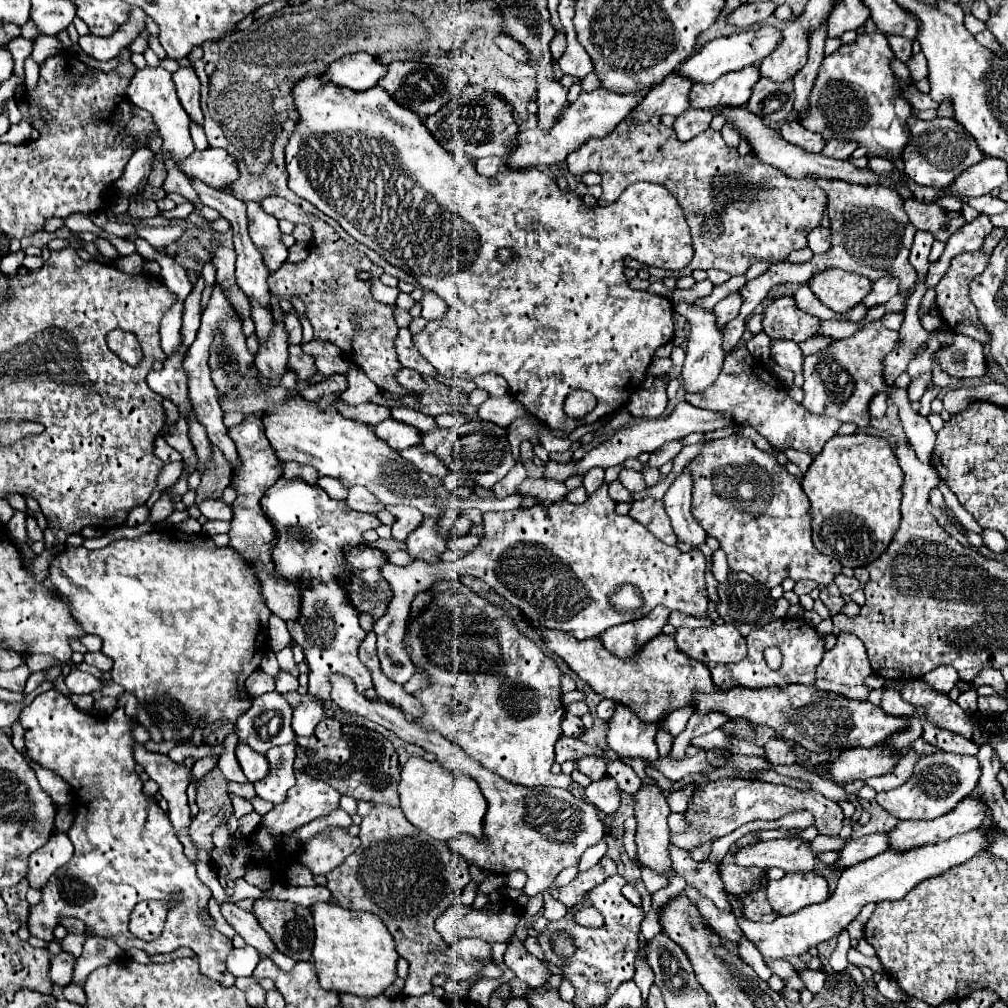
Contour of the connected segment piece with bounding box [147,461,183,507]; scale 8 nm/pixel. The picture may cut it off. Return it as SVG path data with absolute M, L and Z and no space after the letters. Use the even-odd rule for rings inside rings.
M177 461L177 463L165 463L161 467L161 471L157 475L157 485L155 485L155 489L153 489L153 493L151 493L149 501L147 501L147 507L153 507L153 503L159 499L159 495L165 489L169 489L171 485L175 485L175 481L179 479L181 471L183 471L183 463L181 461Z

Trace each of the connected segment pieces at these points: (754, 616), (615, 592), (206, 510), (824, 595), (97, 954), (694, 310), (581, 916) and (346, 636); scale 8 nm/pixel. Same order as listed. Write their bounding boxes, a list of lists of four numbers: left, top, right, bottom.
[[717,571,775,635],[449,483,709,639],[199,499,233,521],[819,589,845,615],[73,935,125,984],[675,303,723,393],[575,907,605,927],[261,477,381,701]]

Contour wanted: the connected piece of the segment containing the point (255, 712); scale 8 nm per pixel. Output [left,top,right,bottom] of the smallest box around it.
[235,691,295,751]

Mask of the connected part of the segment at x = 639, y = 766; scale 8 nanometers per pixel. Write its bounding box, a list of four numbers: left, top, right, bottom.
[620,758,655,785]

